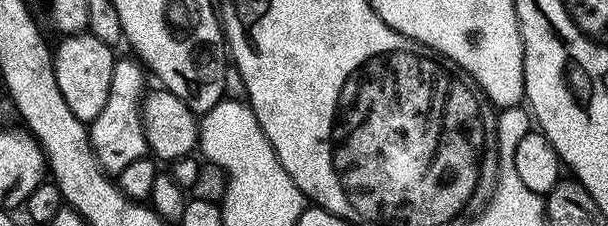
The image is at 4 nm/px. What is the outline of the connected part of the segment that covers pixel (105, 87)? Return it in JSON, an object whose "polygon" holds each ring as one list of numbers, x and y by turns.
{"polygon":[[89,32,68,34,61,41,63,42,59,46,55,45,52,50,56,84,60,84,60,93,68,108,72,108,73,114,81,122,89,124,100,114,100,108,104,108,108,100,116,61,115,47,109,46]]}

